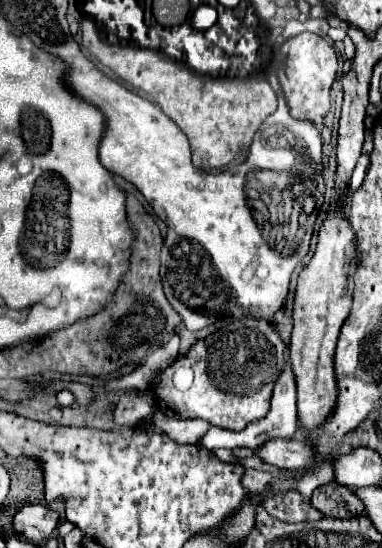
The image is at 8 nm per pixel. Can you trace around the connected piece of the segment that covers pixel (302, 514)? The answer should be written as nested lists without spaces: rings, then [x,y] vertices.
[[[296,490],[286,494],[272,494],[262,502],[262,506],[272,518],[284,522],[306,522],[322,518],[322,512],[318,512],[310,502],[306,502]]]

